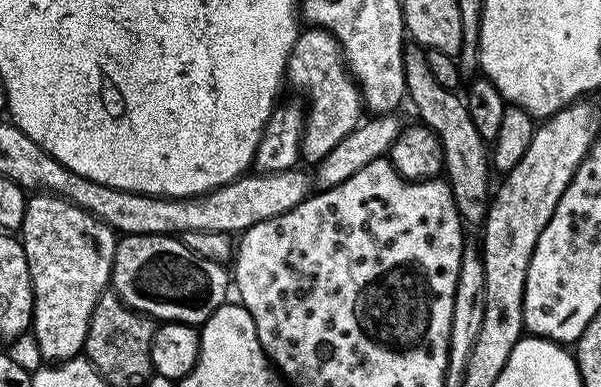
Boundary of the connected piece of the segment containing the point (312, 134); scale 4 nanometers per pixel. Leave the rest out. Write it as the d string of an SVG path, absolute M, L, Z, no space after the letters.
M305 26L297 34L294 49L290 49L286 83L296 91L308 94L306 118L302 136L302 159L306 164L319 164L321 159L362 122L366 108L359 86L344 62L340 42L321 27Z

